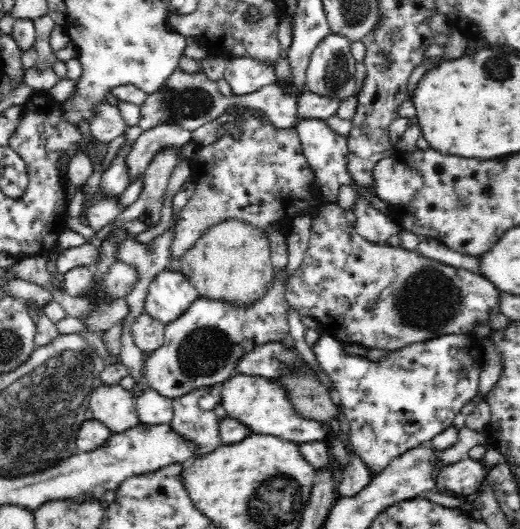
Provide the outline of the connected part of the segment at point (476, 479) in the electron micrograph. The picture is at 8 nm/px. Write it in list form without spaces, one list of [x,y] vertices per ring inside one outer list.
[[[468,457],[460,462],[442,466],[435,478],[439,492],[469,499],[486,484],[486,468],[480,460]]]

